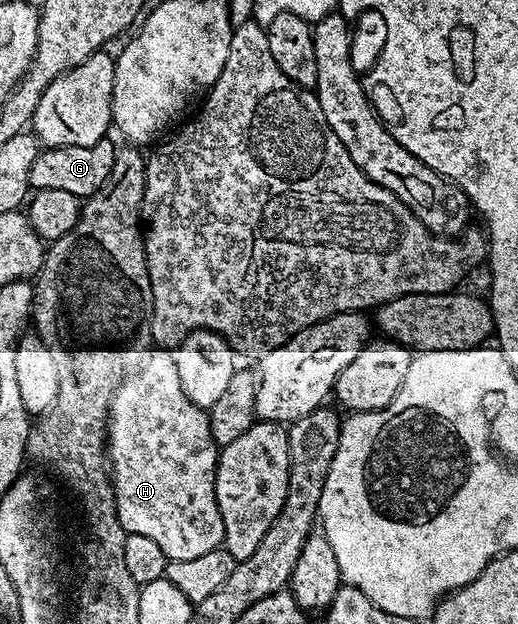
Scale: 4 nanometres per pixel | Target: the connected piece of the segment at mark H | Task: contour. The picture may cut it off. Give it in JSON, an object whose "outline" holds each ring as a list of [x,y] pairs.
{"outline":[[[168,350],[154,352],[142,366],[124,377],[108,406],[106,455],[116,495],[116,513],[125,532],[150,538],[169,560],[199,558],[224,542],[222,514],[216,497],[218,445],[210,434],[207,411],[190,402],[186,390],[182,390],[182,382],[178,382],[175,355]]]}

